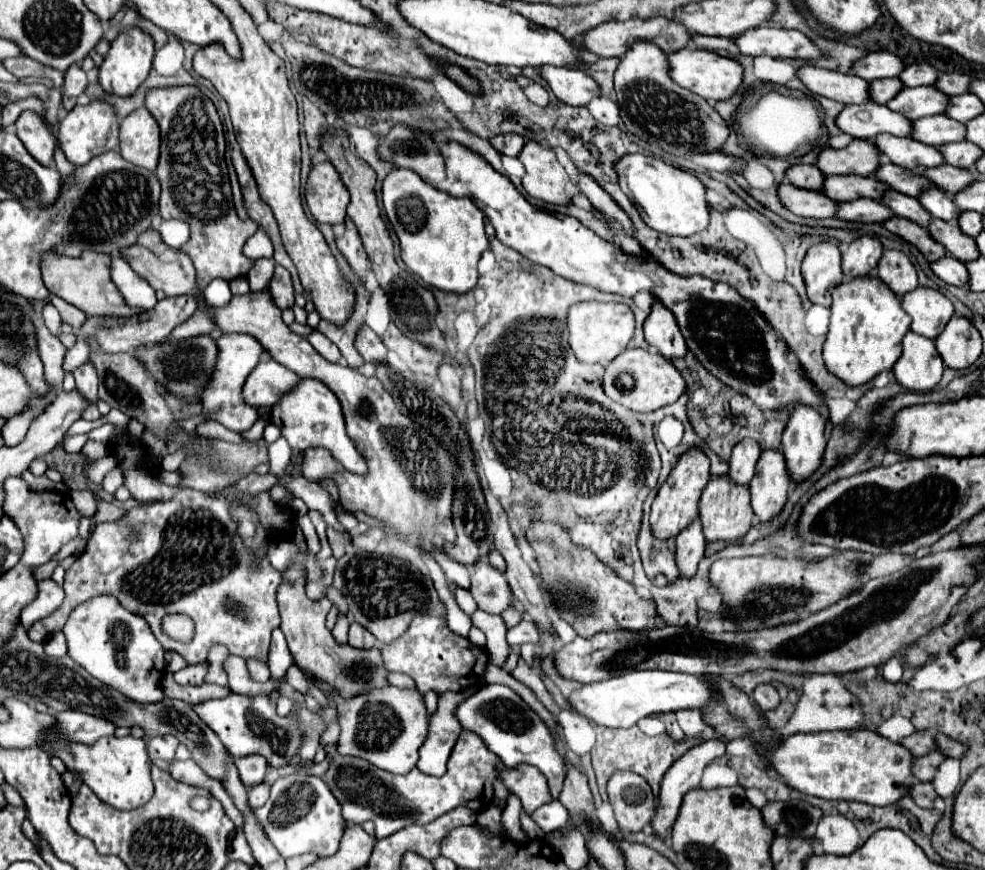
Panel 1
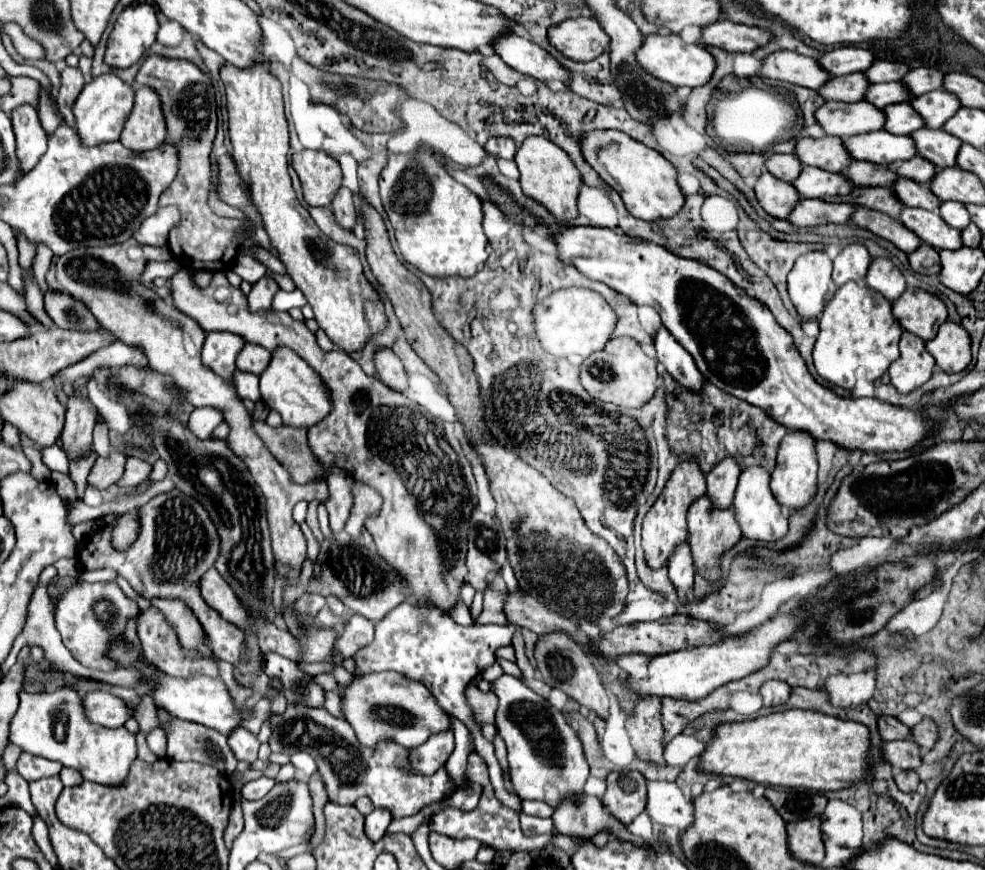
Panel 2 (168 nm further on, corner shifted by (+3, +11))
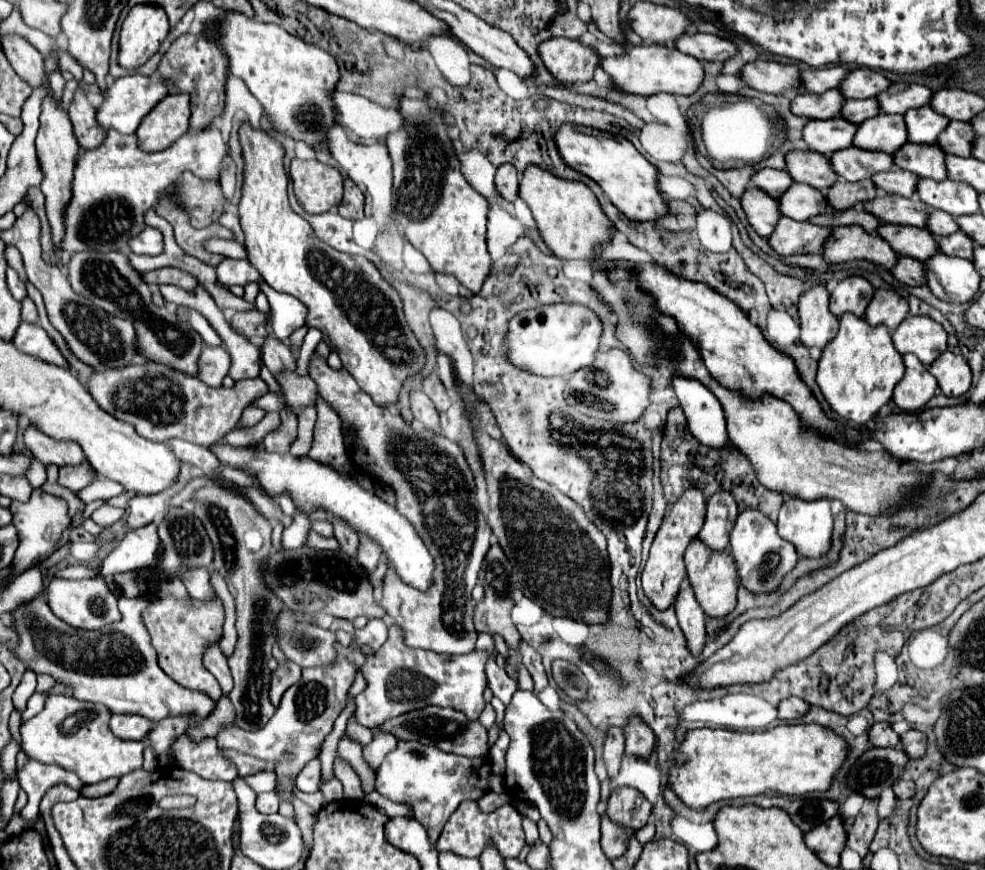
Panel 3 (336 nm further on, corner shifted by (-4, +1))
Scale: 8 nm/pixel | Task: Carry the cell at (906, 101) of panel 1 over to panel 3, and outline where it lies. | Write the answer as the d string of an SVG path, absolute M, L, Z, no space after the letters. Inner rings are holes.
M869 98L869 100L845 100L839 116L849 120L851 124L861 124L863 120L877 116L877 114L879 114L877 100Z

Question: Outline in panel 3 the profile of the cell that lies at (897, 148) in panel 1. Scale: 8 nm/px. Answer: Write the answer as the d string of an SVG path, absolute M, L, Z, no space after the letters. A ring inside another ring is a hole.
M845 148L841 152L833 152L829 162L833 172L847 182L871 178L873 174L889 170L893 166L893 160L889 160L889 154L861 150L861 148Z

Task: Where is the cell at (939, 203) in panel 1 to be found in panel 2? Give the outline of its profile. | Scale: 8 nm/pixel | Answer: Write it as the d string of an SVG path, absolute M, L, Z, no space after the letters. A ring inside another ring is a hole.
M898 178L898 182L892 188L904 206L914 206L914 208L938 212L940 204L942 204L942 200L938 200L926 184L914 182L910 178Z

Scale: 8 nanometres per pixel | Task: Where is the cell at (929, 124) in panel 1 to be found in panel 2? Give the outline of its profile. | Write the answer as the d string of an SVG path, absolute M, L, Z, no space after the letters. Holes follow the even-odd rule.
M886 106L886 130L892 134L912 134L920 128L924 128L922 116L912 106Z

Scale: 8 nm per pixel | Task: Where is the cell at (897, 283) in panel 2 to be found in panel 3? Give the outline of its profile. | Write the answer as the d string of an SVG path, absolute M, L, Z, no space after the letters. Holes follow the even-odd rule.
M875 290L873 300L867 306L865 322L869 326L887 326L891 332L909 316L909 304L893 290Z

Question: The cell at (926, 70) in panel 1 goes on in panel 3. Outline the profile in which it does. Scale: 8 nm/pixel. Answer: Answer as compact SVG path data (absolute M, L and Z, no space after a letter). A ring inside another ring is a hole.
M853 68L851 72L847 72L837 90L845 100L851 98L863 100L877 96L877 92L883 92L889 84L891 82L881 72L873 72L869 68Z

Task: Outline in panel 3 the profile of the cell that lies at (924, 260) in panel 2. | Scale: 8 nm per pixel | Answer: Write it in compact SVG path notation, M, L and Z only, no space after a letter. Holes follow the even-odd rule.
M899 256L897 264L893 268L889 268L891 276L899 282L903 282L905 286L919 286L921 280L921 262L919 260L909 260L907 256Z

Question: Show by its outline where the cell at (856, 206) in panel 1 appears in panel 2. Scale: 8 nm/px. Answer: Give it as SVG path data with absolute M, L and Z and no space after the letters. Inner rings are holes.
M806 198L806 200L800 200L800 204L796 206L796 210L792 210L788 220L798 228L828 224L828 222L844 224L852 218L856 208L858 206L852 202L836 204L836 202L826 202L820 198Z

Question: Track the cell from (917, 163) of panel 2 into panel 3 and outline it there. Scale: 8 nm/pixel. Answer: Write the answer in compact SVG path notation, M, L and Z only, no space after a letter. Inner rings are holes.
M891 168L887 172L877 172L871 176L873 184L887 194L899 194L909 198L913 194L913 184L919 180L917 176L909 176L909 172L901 172L901 168Z

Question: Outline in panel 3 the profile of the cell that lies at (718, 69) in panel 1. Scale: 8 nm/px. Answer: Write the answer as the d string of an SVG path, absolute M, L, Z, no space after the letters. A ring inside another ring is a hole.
M659 44L631 46L629 50L623 50L619 56L601 58L599 66L609 74L613 88L625 94L651 96L651 94L667 92L667 94L689 96L703 82L703 66L699 60L693 60L693 56L685 56L683 52L677 52L671 46L659 46Z

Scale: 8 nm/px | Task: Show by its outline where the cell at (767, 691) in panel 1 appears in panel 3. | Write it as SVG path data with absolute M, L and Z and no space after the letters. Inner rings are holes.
M787 698L779 704L779 718L781 720L795 720L795 718L801 718L809 712L811 704L807 704L805 700L801 698Z

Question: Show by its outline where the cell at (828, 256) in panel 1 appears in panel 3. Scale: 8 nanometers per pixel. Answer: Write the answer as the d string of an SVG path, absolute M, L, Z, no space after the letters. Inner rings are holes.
M823 284L811 288L799 300L801 344L807 348L825 348L839 330L839 320L829 312L829 292Z

